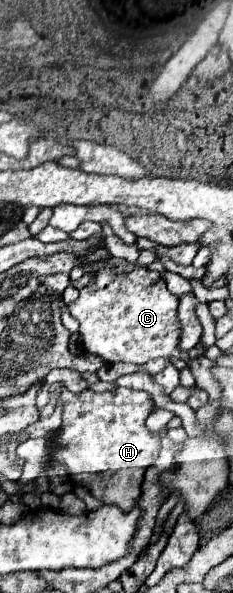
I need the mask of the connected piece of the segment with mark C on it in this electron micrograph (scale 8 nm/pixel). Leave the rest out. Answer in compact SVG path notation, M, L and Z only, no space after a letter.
M136 268L126 276L114 274L112 270L98 270L96 282L90 282L90 286L82 288L78 300L74 300L68 306L70 314L80 322L80 340L82 340L84 352L100 356L110 364L116 364L116 362L146 364L150 360L164 358L164 352L168 352L170 358L188 360L188 354L178 350L180 330L178 330L176 308L178 308L178 298L168 292L164 278L158 272L152 272L148 268Z

